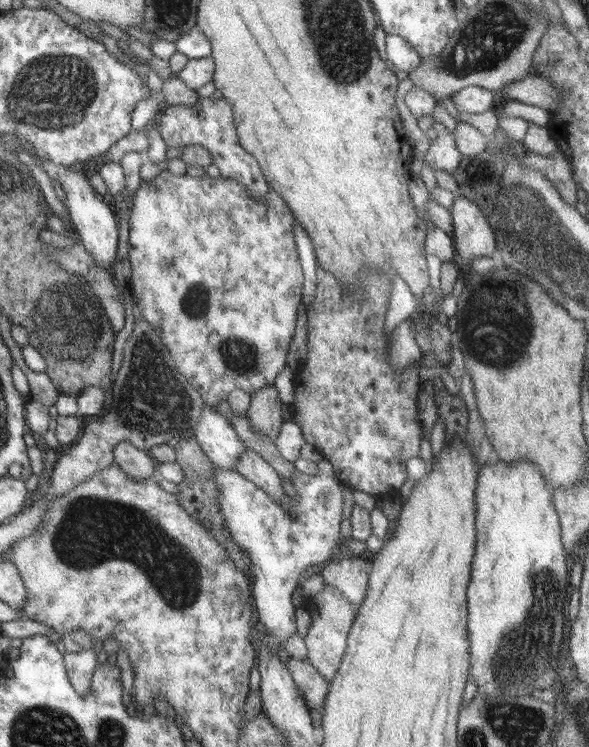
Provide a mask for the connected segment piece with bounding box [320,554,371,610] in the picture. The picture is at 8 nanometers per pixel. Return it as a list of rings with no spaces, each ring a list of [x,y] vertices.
[[[346,554],[327,562],[320,573],[326,583],[343,591],[343,595],[359,610],[366,599],[370,569],[371,563],[367,560]]]

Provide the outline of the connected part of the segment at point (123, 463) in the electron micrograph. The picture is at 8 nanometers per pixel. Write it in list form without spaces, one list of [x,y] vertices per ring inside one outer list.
[[[119,442],[114,450],[115,462],[123,468],[131,478],[144,482],[153,477],[158,461],[153,459],[147,451],[136,448],[129,442]]]

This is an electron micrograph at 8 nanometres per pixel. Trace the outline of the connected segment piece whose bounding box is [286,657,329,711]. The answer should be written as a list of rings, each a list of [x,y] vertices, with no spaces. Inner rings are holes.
[[[289,657],[286,666],[294,676],[307,707],[321,711],[328,695],[329,683],[309,664],[308,659]]]

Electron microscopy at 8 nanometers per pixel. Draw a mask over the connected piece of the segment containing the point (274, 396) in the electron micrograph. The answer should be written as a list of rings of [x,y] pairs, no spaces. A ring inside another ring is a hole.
[[[274,384],[265,386],[251,394],[251,403],[247,410],[248,422],[259,434],[274,442],[284,423],[282,403]]]

